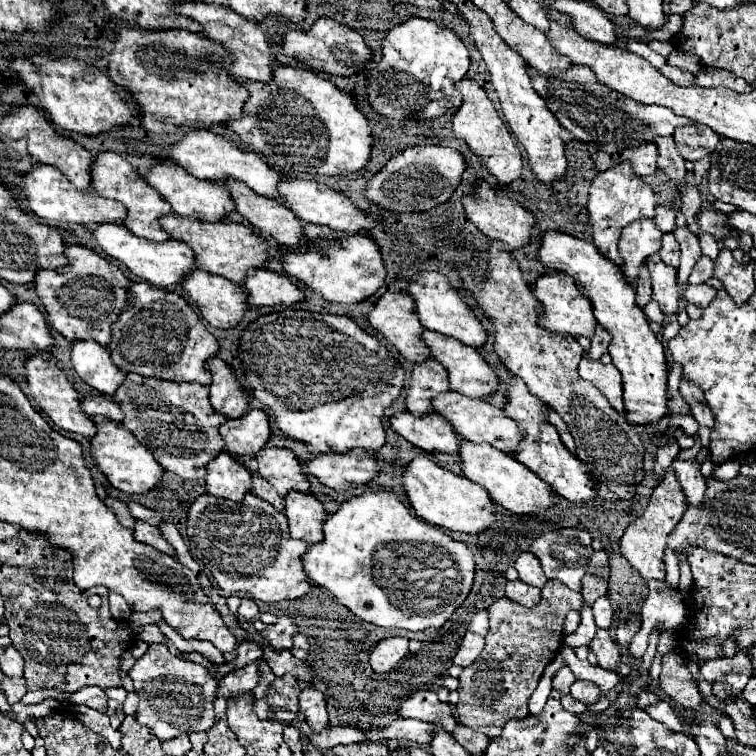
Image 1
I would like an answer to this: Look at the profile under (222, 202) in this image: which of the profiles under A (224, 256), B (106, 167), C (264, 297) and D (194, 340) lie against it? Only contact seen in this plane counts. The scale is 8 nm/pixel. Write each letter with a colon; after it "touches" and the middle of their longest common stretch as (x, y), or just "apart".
A: touches (197, 218)
B: touches (158, 193)
C: apart
D: apart

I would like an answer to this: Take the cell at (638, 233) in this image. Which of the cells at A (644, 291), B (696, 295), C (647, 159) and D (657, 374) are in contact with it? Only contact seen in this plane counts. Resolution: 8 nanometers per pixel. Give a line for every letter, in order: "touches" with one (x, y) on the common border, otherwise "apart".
A: touches (638, 272)
B: apart
C: apart
D: touches (625, 278)

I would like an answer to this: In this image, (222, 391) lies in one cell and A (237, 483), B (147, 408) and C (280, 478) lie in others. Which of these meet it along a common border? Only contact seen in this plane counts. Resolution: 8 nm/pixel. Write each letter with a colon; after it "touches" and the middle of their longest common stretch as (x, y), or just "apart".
A: apart
B: touches (212, 405)
C: apart

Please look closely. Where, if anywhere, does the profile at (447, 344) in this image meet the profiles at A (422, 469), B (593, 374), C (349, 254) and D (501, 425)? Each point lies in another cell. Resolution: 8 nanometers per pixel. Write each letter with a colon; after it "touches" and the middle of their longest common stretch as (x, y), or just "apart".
A: apart
B: apart
C: apart
D: touches (465, 394)

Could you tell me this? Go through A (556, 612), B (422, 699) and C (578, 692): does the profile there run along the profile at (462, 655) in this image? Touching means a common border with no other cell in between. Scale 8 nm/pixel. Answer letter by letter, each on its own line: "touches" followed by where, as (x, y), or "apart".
A: touches (478, 655)
B: apart
C: apart

